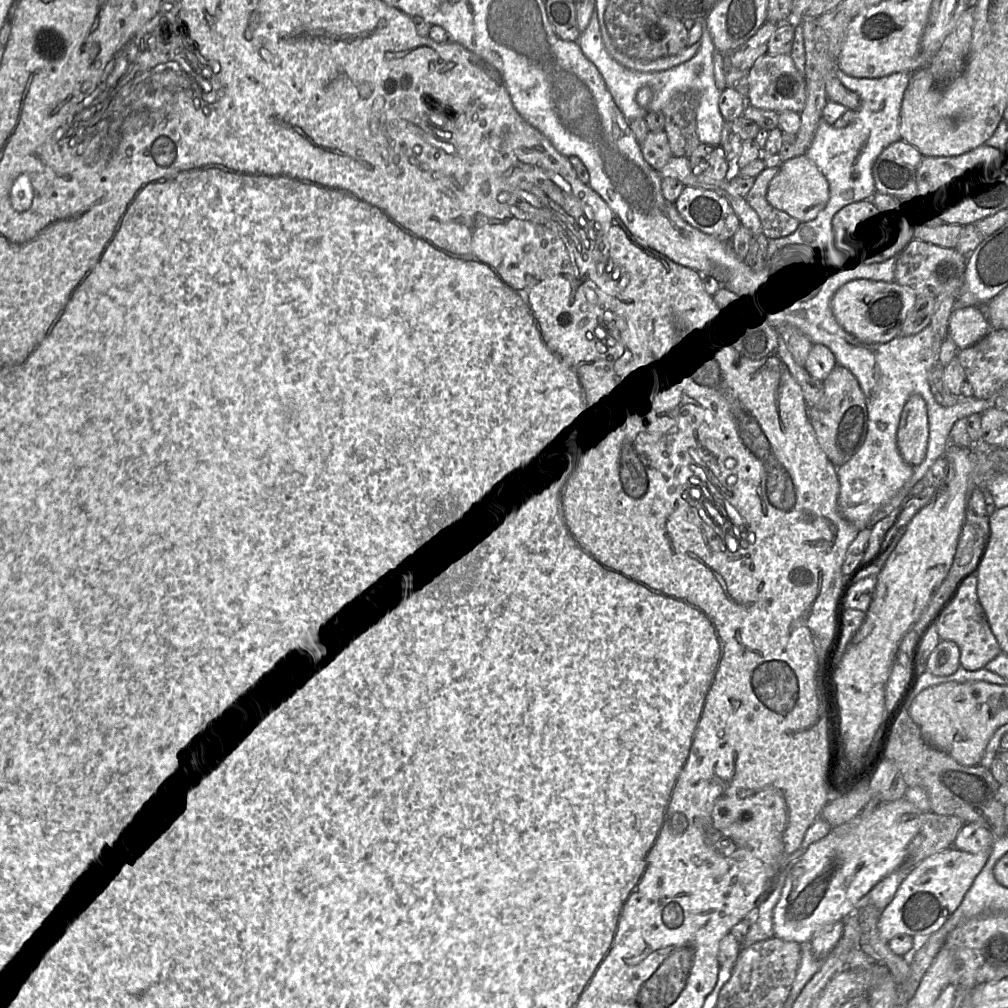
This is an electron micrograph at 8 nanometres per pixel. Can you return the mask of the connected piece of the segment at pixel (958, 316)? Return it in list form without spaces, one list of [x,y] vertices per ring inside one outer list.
[[[969,306],[954,309],[948,320],[947,336],[950,337],[957,348],[968,348],[991,330],[986,314],[981,307]]]

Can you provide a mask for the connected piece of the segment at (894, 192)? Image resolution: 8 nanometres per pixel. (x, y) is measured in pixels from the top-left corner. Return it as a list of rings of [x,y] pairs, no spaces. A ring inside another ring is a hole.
[[[898,140],[887,146],[872,167],[875,191],[902,198],[915,198],[916,169],[923,155],[911,144]]]

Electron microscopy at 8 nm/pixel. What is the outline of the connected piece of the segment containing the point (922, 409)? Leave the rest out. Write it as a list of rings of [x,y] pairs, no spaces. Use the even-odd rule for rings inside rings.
[[[913,394],[904,405],[897,428],[897,447],[905,463],[916,467],[924,460],[928,436],[926,403]]]

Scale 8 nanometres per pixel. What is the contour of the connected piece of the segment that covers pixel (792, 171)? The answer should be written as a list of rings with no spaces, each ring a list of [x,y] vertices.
[[[806,155],[783,161],[778,174],[771,180],[767,201],[773,207],[786,212],[800,223],[814,220],[829,200],[829,184],[820,169]]]

